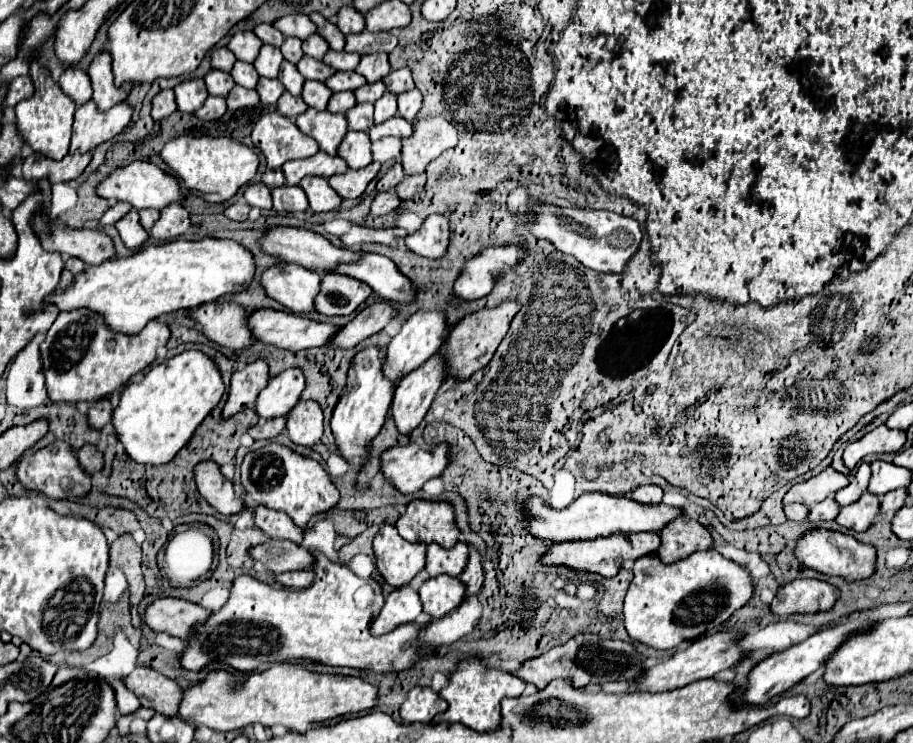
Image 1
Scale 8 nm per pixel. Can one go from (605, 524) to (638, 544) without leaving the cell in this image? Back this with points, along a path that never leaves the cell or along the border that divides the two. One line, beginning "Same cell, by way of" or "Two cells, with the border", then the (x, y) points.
Two cells, with the border (555, 543), (588, 541), (594, 538), (612, 536), (612, 534), (623, 534), (628, 538), (629, 535), (638, 532), (650, 531), (659, 533)

